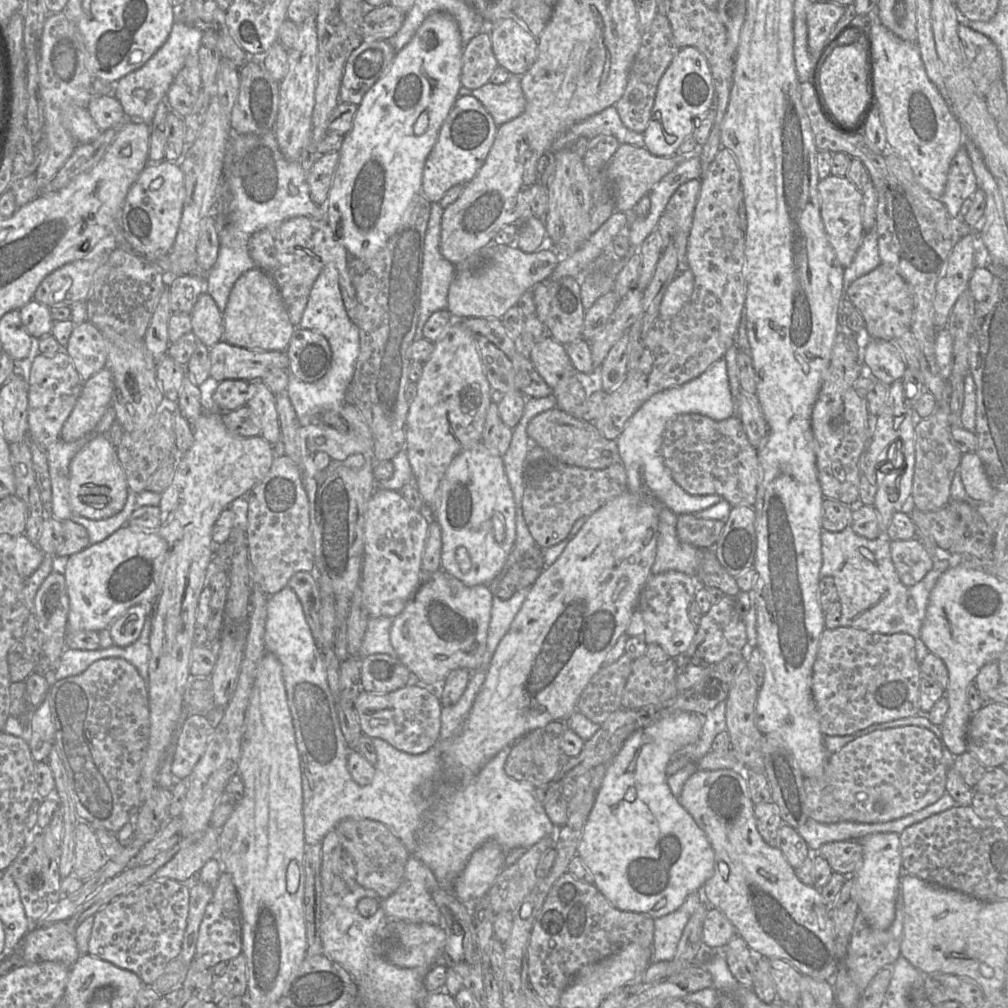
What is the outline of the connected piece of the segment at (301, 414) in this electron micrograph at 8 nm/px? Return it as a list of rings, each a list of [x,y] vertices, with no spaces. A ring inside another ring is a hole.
[[[333,264],[324,266],[315,280],[299,327],[322,334],[332,351],[331,366],[318,381],[305,383],[289,374],[286,391],[302,426],[318,420],[321,413],[339,409],[346,403],[360,352],[359,329],[347,314],[339,287],[338,273]]]

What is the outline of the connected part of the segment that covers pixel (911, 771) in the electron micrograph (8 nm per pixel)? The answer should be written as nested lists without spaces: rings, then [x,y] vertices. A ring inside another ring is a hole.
[[[902,726],[874,731],[830,754],[820,778],[804,778],[807,814],[819,823],[849,821],[871,824],[903,818],[934,804],[946,793],[947,769],[940,742],[930,730]]]

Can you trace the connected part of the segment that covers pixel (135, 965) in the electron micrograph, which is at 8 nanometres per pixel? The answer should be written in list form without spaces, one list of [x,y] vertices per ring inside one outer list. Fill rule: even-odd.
[[[161,879],[111,901],[93,916],[87,954],[135,973],[144,986],[152,987],[165,966],[180,954],[189,910],[189,889],[189,883]]]

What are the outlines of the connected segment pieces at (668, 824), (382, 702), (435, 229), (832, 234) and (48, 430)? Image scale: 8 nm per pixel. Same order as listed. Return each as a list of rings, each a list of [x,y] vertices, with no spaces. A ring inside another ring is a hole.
[[[679,711],[667,715],[650,725],[634,731],[623,743],[614,758],[609,762],[602,784],[596,793],[594,804],[586,820],[583,834],[577,847],[577,855],[593,877],[593,884],[618,910],[647,914],[653,919],[665,916],[677,910],[693,892],[700,891],[705,882],[712,876],[714,869],[714,851],[705,832],[696,824],[693,817],[672,794],[668,784],[666,767],[673,756],[687,745],[694,744],[700,737],[703,716],[693,712]]]
[[[412,681],[386,694],[362,691],[354,708],[362,734],[383,739],[400,751],[418,755],[427,752],[439,742],[442,705],[434,688]]]
[[[431,203],[424,239],[420,313],[414,340],[423,338],[424,325],[433,313],[447,308],[449,287],[457,273],[456,266],[447,261],[440,251],[443,211],[438,203]]]
[[[830,175],[820,179],[817,188],[826,235],[835,252],[836,260],[843,268],[847,268],[852,263],[865,232],[861,215],[863,193],[845,176]]]
[[[60,350],[52,356],[34,351],[26,362],[28,370],[28,438],[46,448],[60,439],[61,429],[71,414],[84,381],[76,371],[71,357]]]

